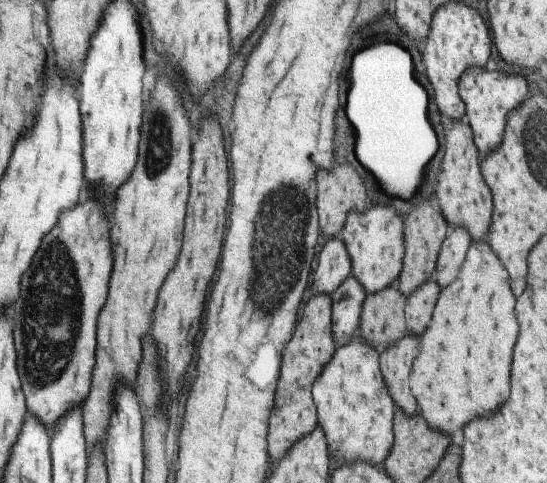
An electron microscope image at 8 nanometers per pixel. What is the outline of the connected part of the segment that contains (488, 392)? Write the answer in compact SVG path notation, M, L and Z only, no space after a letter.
M471 242L457 280L453 280L439 292L435 310L432 312L433 318L427 323L427 330L418 338L418 353L412 362L408 385L416 400L417 412L429 429L451 438L453 432L463 428L469 420L477 416L491 416L497 410L497 406L501 406L507 400L511 348L517 336L513 302L515 298L509 290L505 268L483 242Z

